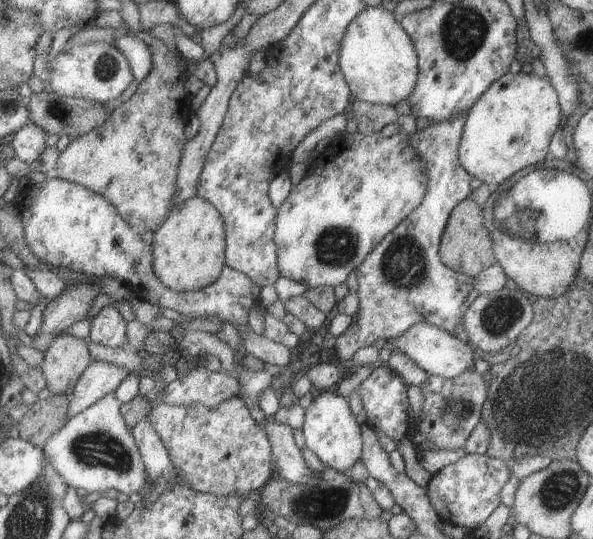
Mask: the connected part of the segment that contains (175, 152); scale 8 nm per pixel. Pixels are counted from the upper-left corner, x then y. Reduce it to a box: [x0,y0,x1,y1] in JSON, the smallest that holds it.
[53,28,215,234]

